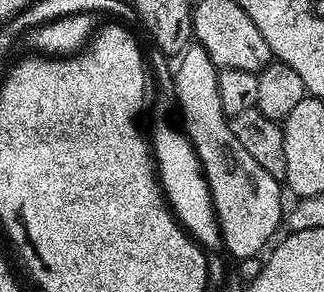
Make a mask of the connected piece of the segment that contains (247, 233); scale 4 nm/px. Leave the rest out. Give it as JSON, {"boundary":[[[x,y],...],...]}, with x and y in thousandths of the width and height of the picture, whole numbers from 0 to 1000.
{"boundary":[[[590,147],[562,178],[552,212],[559,212],[552,240],[543,233],[534,250],[540,342],[552,363],[565,449],[602,510],[608,545],[627,575],[627,620],[645,640],[651,678],[664,699],[664,743],[676,757],[676,788],[688,808],[685,849],[704,853],[725,887],[796,880],[827,849],[824,822],[858,791],[861,771],[867,784],[867,760],[880,743],[877,651],[855,610],[830,599],[830,586],[818,586],[818,572],[802,572],[775,541],[769,517],[756,517],[744,503],[744,490],[731,490],[707,425],[704,394],[682,366],[682,325],[670,312],[676,253],[645,202],[645,188],[614,151]]]}

